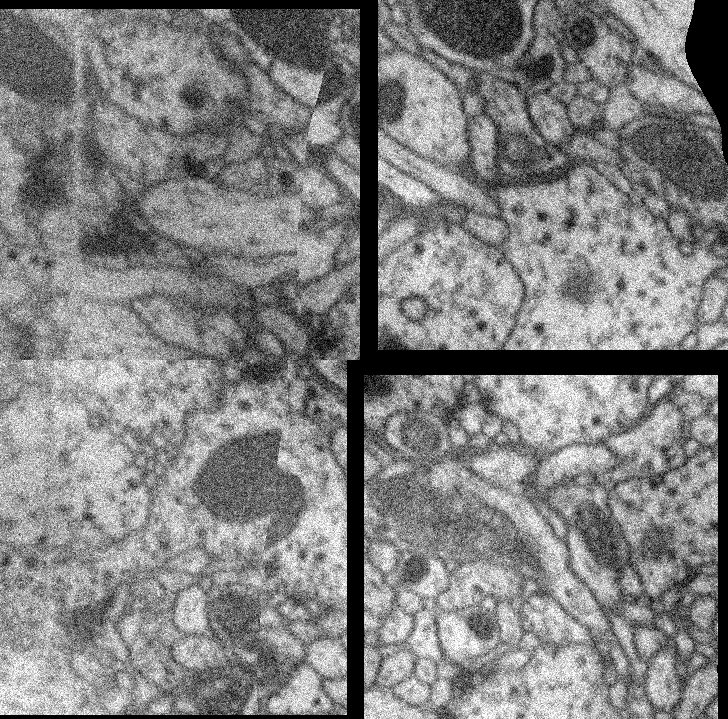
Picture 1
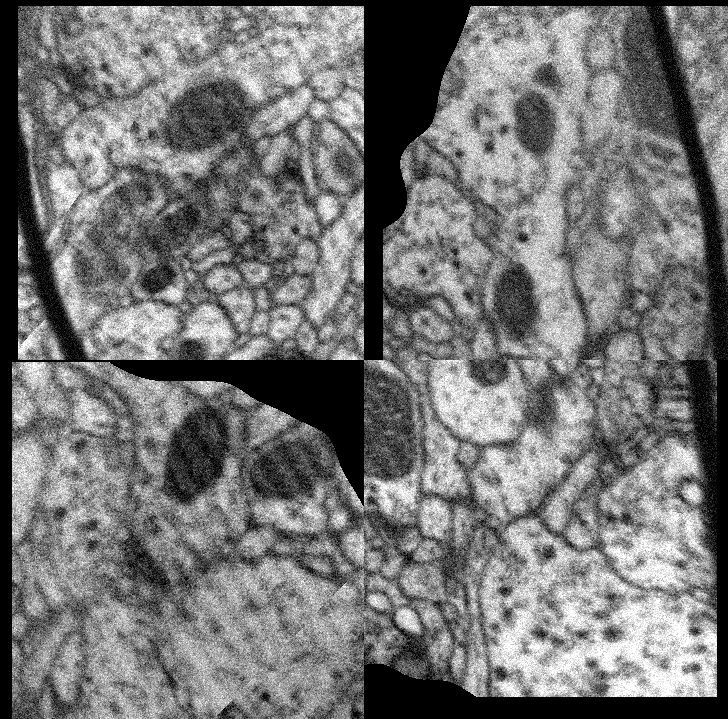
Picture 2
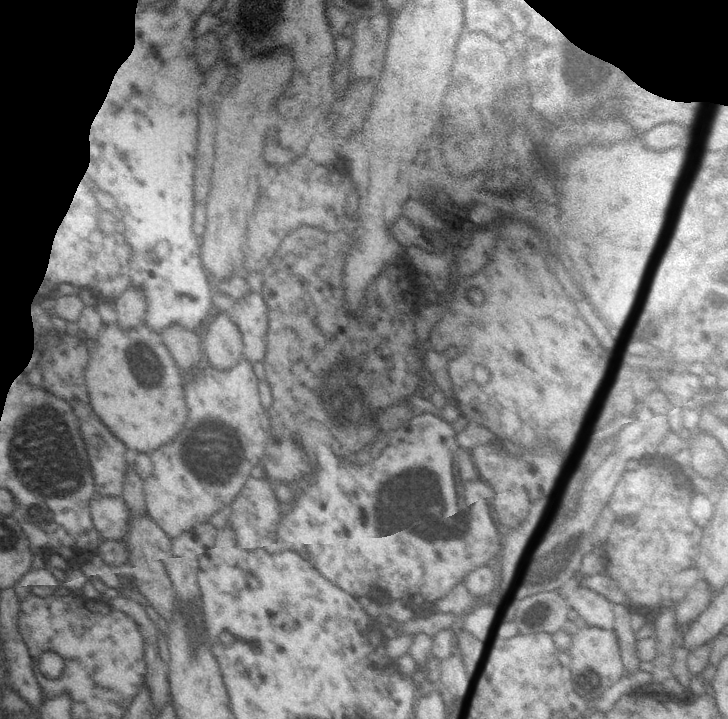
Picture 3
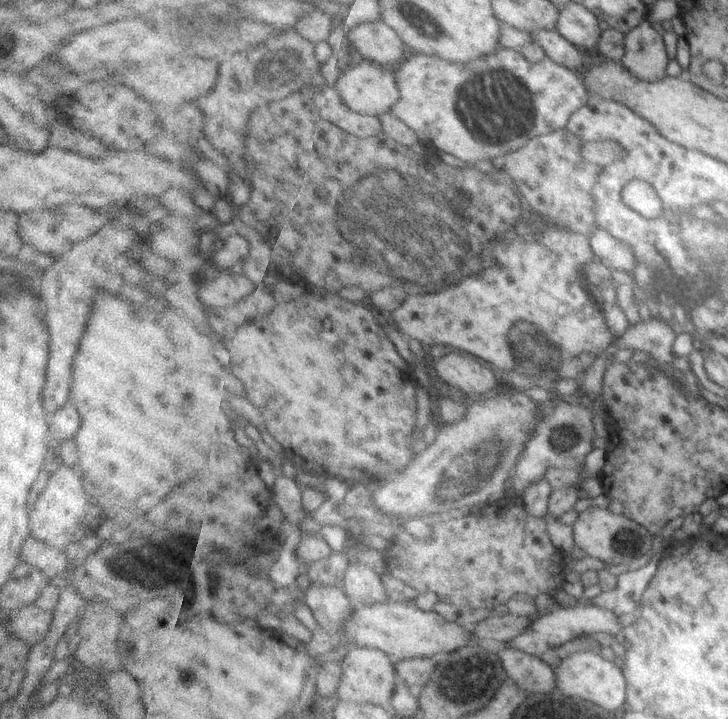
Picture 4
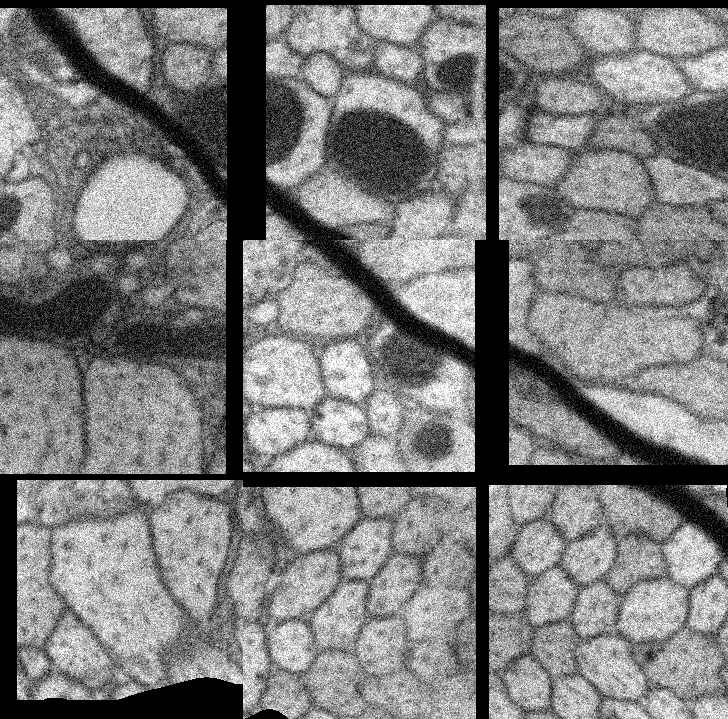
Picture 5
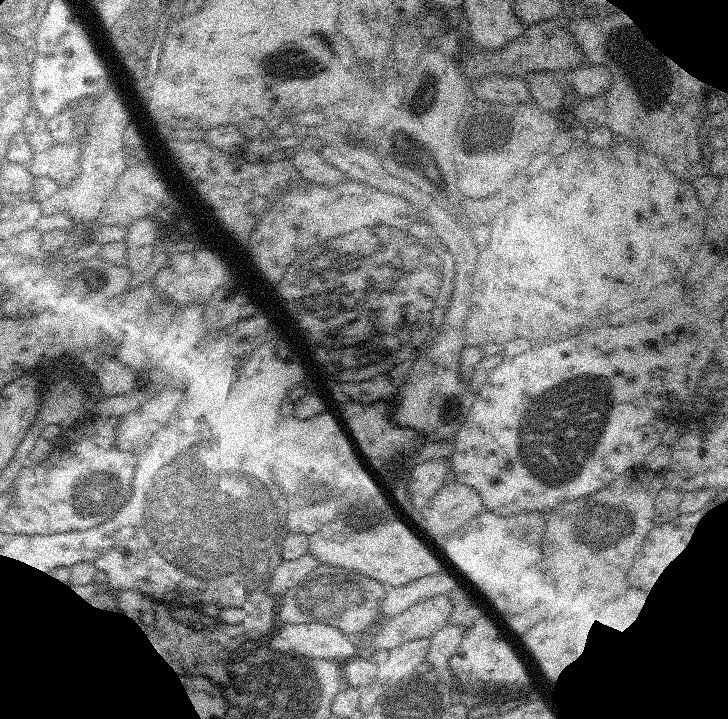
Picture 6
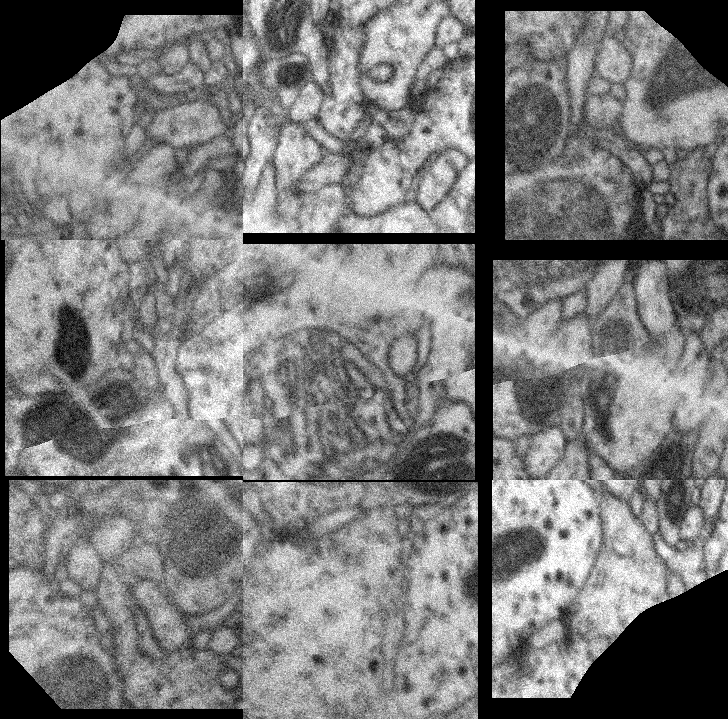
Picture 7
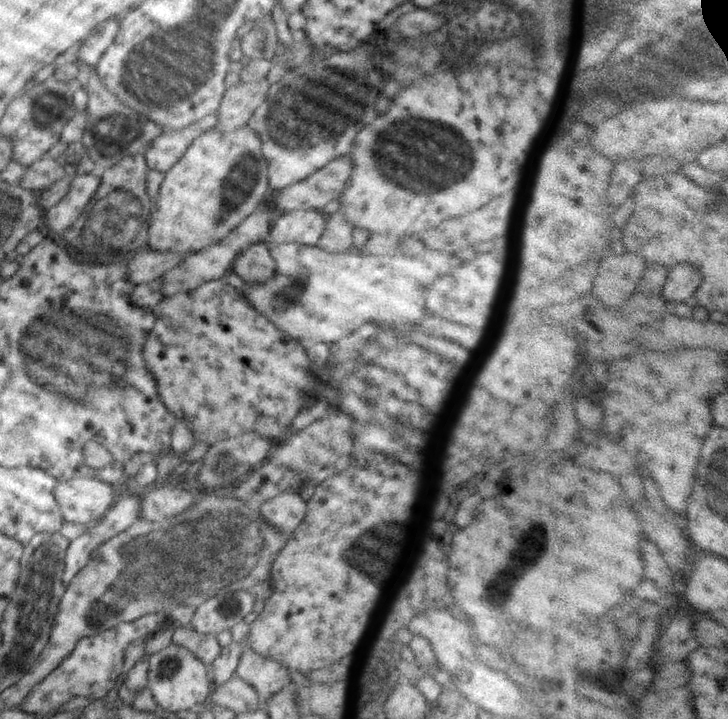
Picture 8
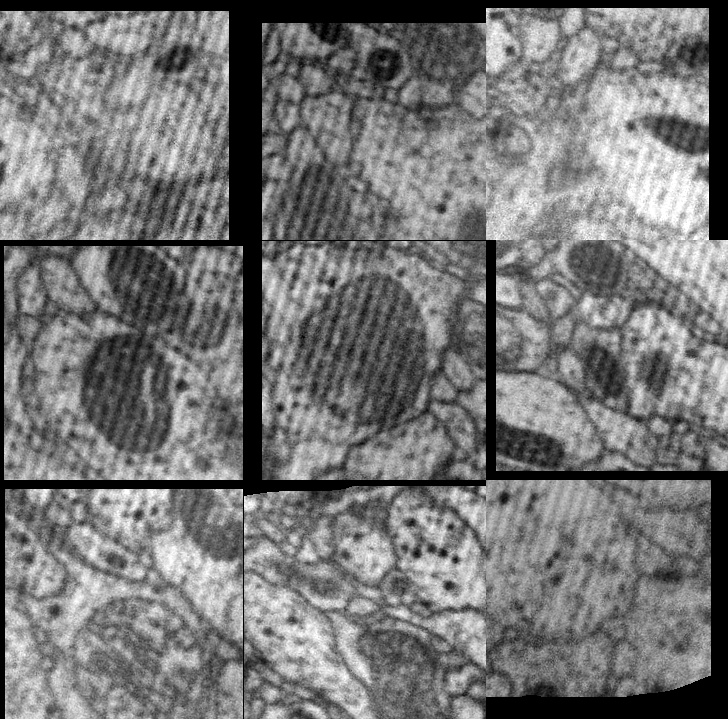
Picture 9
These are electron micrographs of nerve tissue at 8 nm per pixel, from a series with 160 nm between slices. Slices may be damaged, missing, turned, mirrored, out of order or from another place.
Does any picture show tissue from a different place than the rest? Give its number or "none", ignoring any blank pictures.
5

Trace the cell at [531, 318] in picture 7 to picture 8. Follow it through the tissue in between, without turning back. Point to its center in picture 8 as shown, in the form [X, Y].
[216, 262]

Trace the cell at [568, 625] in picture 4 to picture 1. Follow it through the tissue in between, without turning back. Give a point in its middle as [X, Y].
[301, 697]

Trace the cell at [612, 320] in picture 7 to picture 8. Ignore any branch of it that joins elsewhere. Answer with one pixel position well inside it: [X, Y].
[117, 221]

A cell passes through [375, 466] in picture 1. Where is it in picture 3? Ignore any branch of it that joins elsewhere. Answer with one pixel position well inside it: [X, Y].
[512, 501]

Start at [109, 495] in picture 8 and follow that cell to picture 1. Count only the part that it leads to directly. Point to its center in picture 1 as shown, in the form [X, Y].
[567, 464]

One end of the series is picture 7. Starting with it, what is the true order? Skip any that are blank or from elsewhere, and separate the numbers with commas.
7, 6, 9, 8, 1, 2, 3, 4

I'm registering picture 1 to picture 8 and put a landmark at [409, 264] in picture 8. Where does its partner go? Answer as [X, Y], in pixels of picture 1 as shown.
[231, 194]

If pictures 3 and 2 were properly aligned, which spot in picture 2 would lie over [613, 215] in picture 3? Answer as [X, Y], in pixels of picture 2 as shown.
[215, 615]

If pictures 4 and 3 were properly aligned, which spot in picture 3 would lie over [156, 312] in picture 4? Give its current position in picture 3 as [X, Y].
[532, 182]

